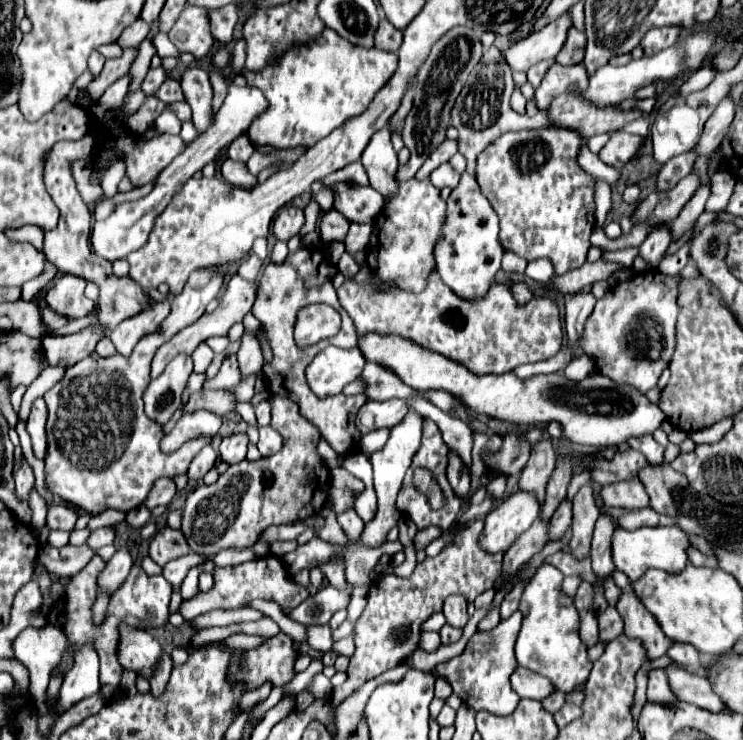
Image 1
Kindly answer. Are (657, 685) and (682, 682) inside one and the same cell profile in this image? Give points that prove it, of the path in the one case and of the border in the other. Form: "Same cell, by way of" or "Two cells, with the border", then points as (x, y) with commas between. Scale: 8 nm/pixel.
Two cells, with the border (664, 669), (666, 678), (669, 682), (669, 687), (671, 688), (671, 691), (675, 694), (676, 700)

